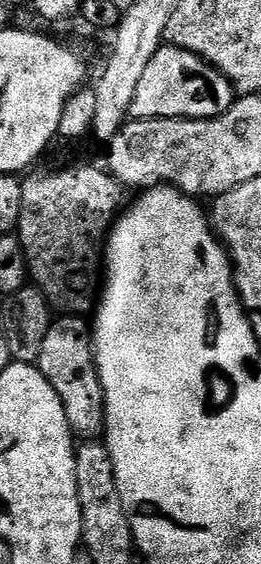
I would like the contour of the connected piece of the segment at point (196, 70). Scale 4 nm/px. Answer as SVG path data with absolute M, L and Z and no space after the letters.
M163 45L145 68L130 110L131 119L215 119L235 104L237 92L213 65L180 47Z

